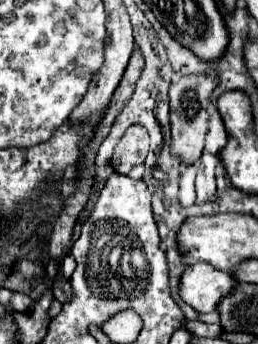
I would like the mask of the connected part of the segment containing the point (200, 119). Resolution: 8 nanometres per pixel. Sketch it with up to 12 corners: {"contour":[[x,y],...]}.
{"contour":[[177,79],[171,99],[171,155],[201,159],[209,97],[217,79]]}

